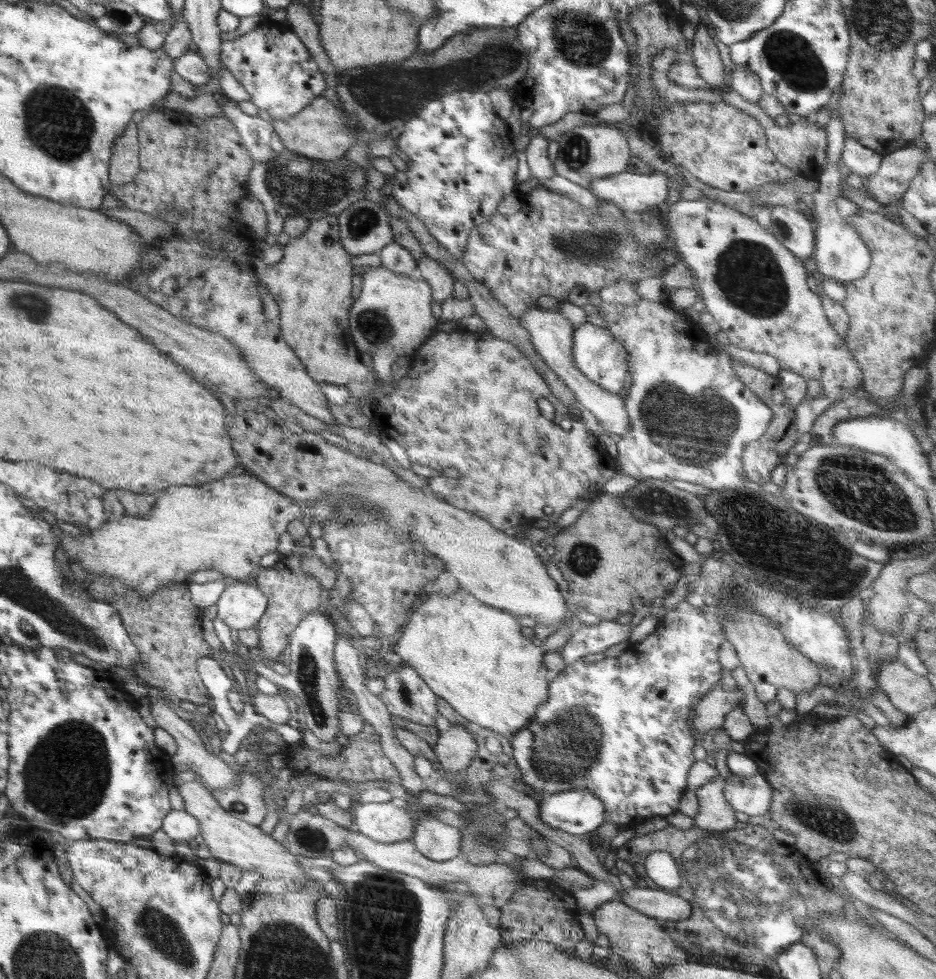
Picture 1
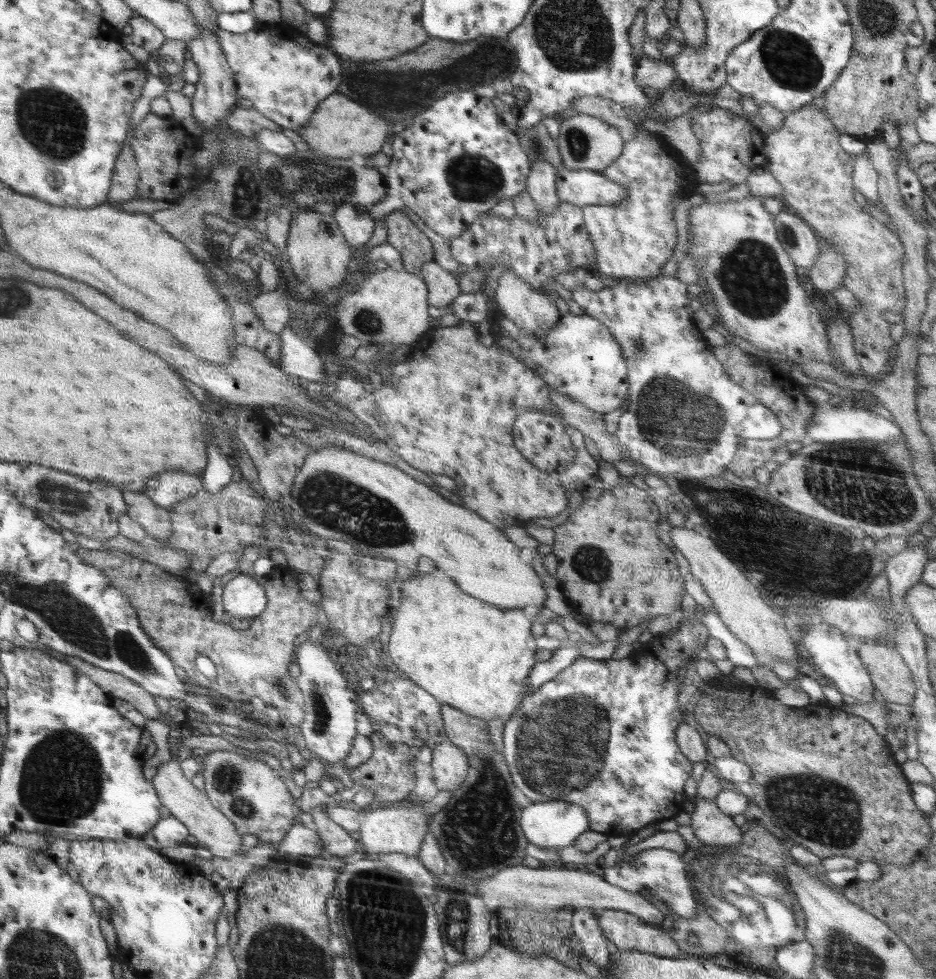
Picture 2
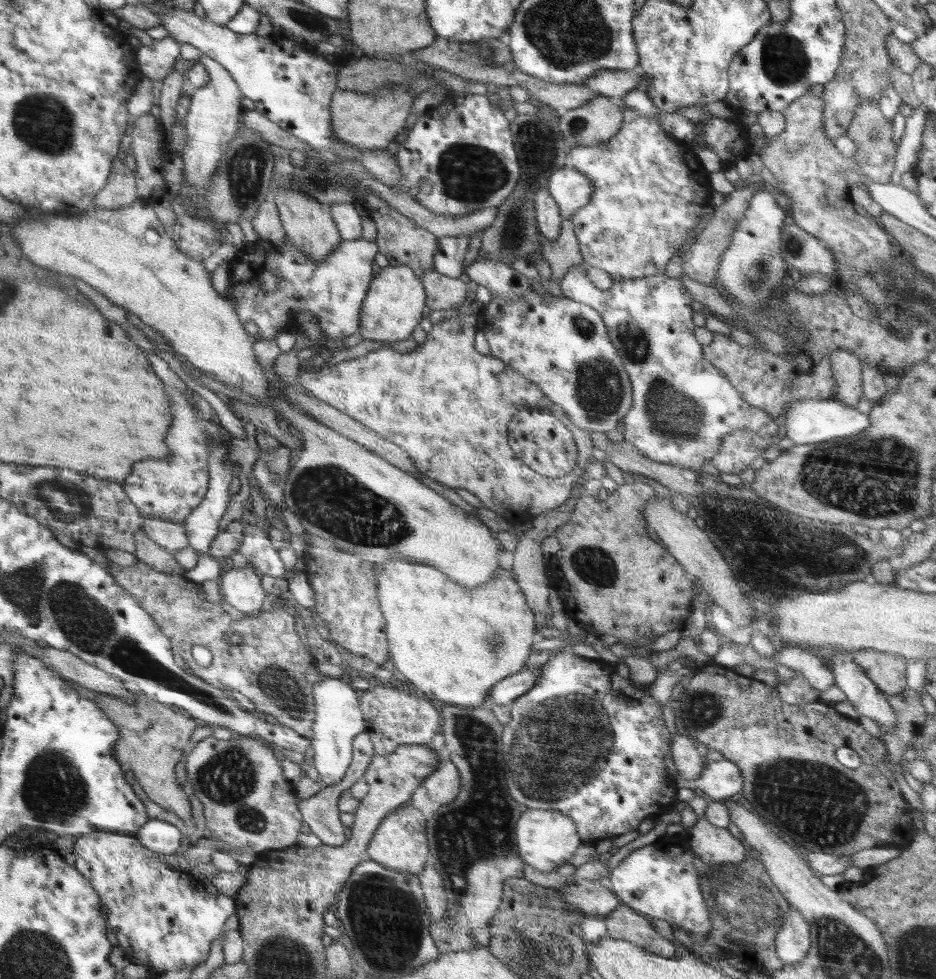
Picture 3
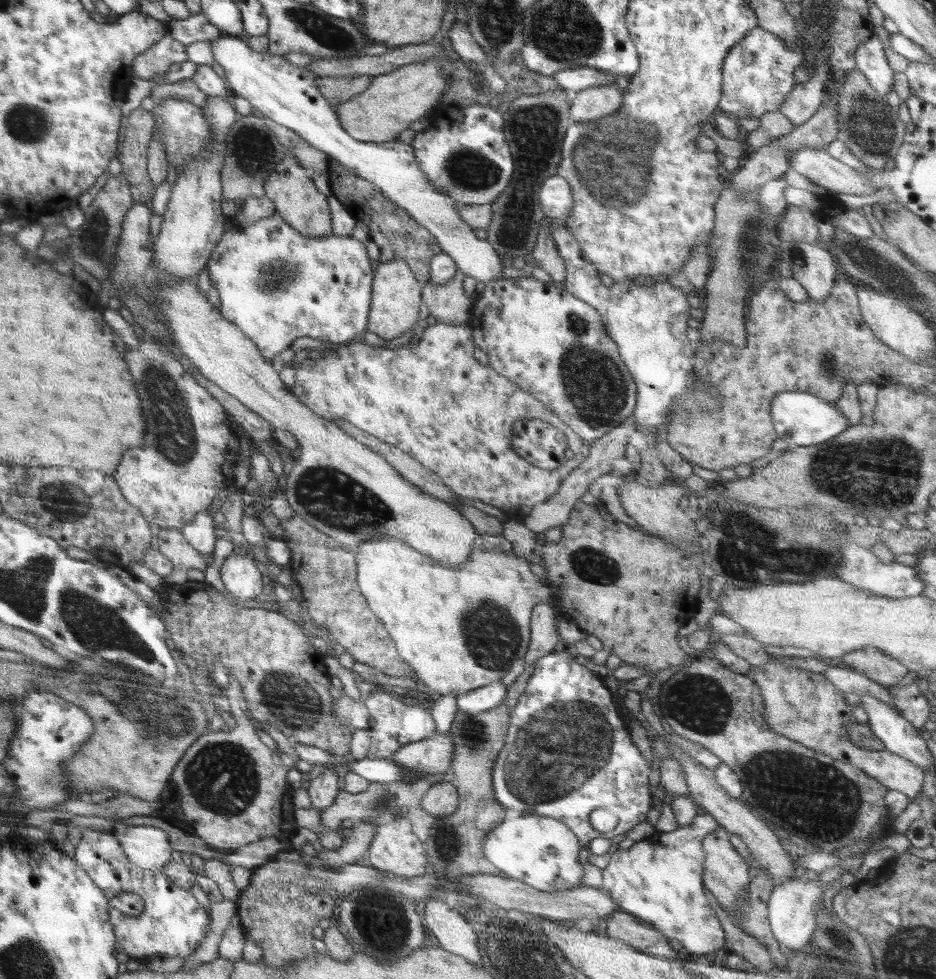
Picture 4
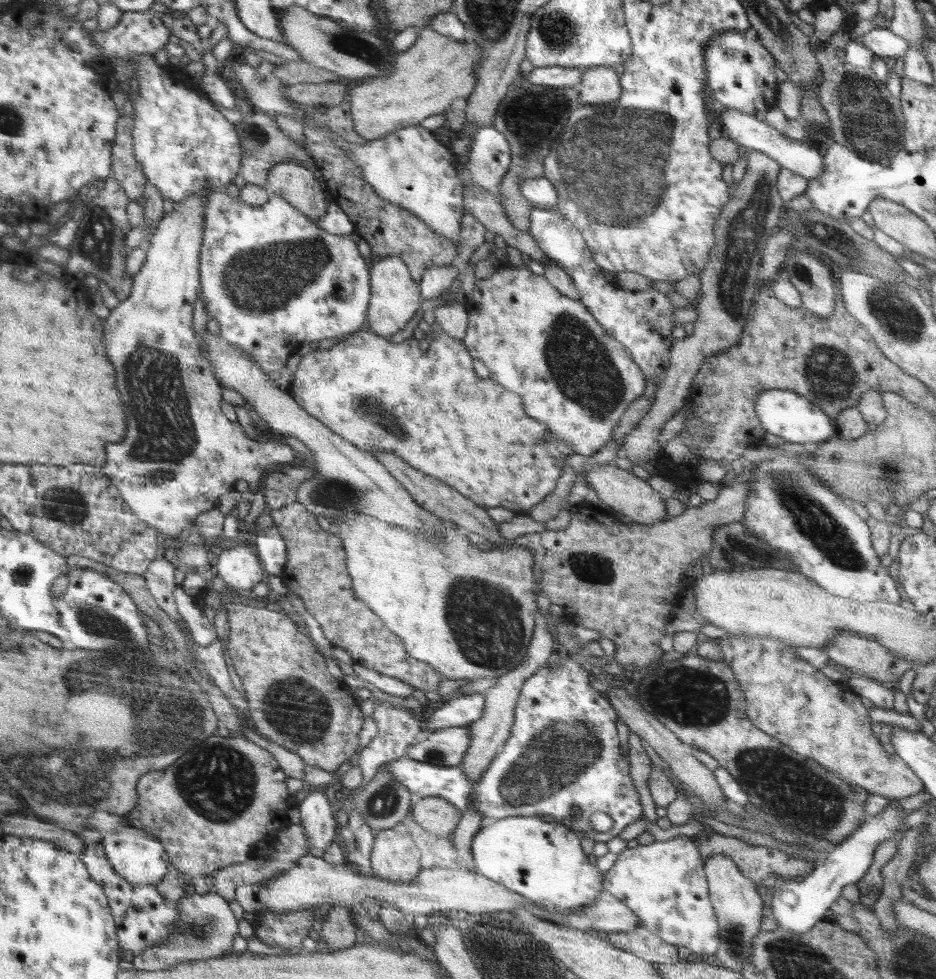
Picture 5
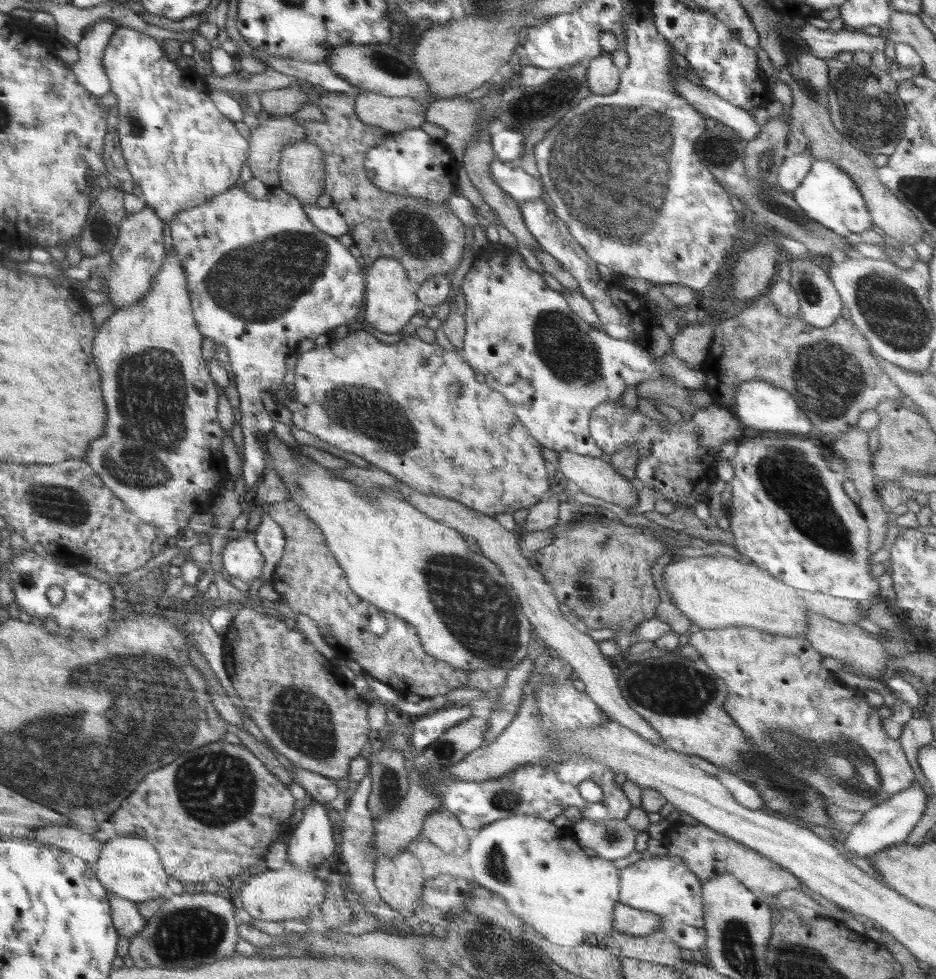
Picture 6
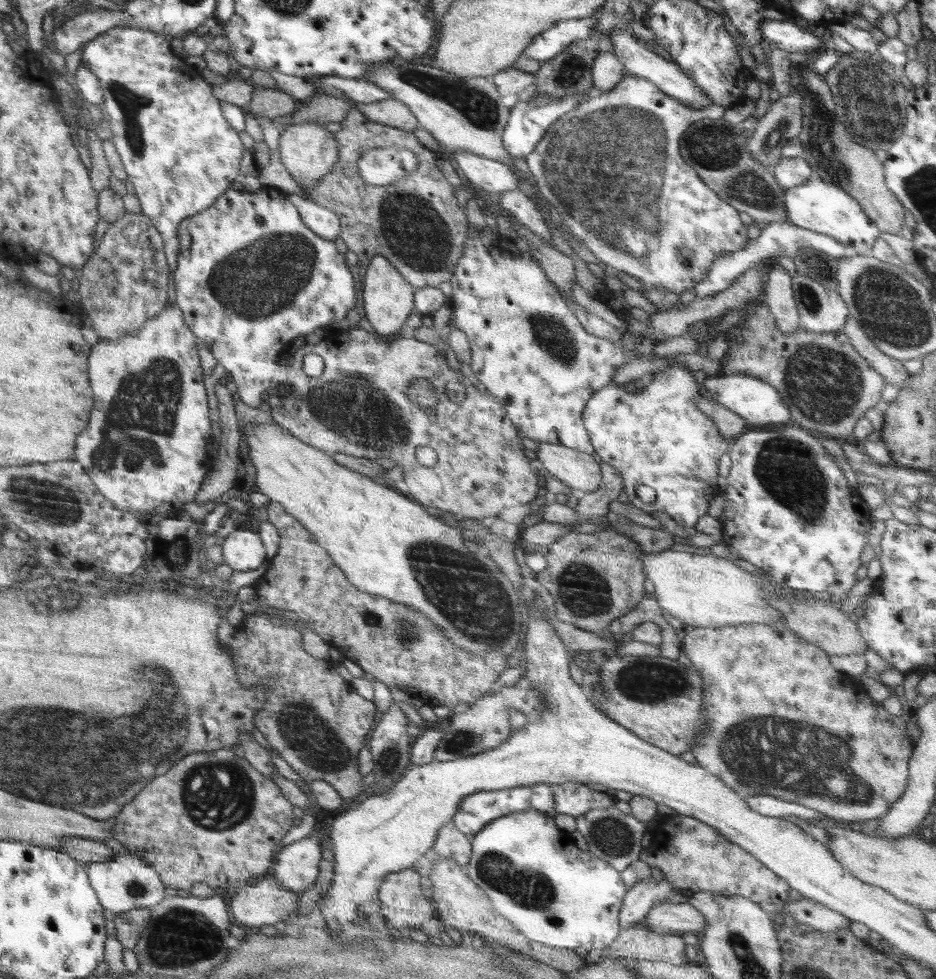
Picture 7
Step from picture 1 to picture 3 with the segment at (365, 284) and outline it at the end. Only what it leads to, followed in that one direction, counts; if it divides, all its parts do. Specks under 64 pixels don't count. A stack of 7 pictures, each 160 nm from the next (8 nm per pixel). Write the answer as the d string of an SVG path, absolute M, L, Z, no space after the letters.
M406 265L384 267L378 276L373 277L368 292L364 297L360 311L359 333L364 339L380 340L387 343L410 338L414 328L422 320L422 309L426 305L425 288L421 279L416 278L414 271Z

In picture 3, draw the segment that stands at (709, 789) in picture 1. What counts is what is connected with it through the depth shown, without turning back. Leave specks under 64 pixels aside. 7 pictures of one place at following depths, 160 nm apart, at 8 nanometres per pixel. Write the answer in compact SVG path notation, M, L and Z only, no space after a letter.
M703 816L687 831L690 834L693 853L706 866L740 864L745 860L748 846L736 838L727 827L714 826Z

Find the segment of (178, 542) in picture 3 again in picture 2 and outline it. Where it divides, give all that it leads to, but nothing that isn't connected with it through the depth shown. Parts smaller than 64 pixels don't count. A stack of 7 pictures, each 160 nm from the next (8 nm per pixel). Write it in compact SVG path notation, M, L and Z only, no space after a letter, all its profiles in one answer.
M123 490L128 517L134 520L154 540L166 541L172 533L168 511L152 501L144 492Z

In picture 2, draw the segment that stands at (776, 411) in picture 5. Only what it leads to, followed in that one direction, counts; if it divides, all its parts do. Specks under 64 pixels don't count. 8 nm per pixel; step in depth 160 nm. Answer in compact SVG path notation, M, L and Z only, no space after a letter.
M850 403L844 405L834 405L829 410L816 408L805 428L805 435L802 440L803 446L812 442L842 442L848 441L876 441L895 443L904 439L901 428L870 409L856 408Z

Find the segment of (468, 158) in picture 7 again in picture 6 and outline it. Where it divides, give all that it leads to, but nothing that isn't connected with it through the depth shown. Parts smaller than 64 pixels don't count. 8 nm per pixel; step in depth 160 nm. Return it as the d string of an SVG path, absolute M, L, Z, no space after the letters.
M495 158L490 162L490 175L504 192L507 192L520 203L541 198L543 191L541 181L537 176L524 172L515 163L500 162Z

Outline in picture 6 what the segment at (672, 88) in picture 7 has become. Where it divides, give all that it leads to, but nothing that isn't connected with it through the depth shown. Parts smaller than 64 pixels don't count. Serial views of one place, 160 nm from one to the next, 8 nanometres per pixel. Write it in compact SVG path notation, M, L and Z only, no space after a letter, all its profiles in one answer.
M681 73L673 76L676 84L676 93L686 99L688 105L709 118L714 118L720 123L729 126L738 133L746 142L759 135L762 126L757 125L751 112L733 106L716 94L698 86L685 78Z

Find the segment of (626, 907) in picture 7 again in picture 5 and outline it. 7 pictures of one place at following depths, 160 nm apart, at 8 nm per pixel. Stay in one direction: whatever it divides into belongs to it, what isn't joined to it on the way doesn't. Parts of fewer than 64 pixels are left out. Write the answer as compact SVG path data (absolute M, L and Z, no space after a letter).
M682 835L666 842L655 840L648 846L637 845L622 850L612 868L605 872L603 890L624 902L636 916L639 916L641 924L656 933L664 942L677 947L685 946L696 954L712 955L720 944L719 924L709 897L704 866L705 861L700 856L693 836Z

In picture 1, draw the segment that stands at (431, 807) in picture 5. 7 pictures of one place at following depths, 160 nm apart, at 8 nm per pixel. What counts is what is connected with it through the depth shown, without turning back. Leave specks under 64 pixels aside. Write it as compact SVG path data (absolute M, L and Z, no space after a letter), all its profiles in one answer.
M452 724L448 731L440 732L433 751L439 766L452 773L465 770L478 749L473 733L468 728Z

